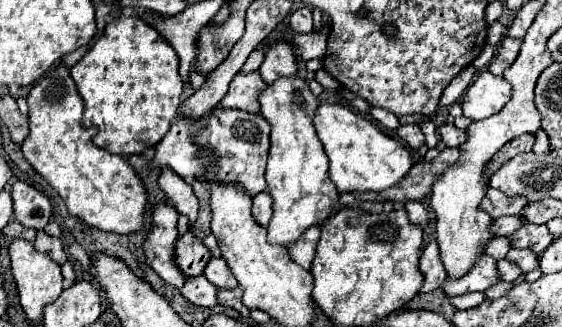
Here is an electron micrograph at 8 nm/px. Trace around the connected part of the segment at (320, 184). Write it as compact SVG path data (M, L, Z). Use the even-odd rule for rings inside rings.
M301 75L279 77L259 93L261 115L271 125L271 149L267 161L267 185L273 197L273 217L267 227L269 243L287 245L307 227L321 225L337 203L337 189L327 175L327 155L313 129L313 113L319 99Z

